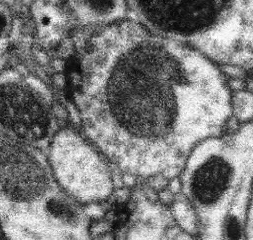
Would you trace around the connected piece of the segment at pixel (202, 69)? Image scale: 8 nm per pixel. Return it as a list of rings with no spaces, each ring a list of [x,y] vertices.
[[[134,16],[124,21],[101,26],[99,32],[87,39],[86,42],[87,52],[83,55],[83,58],[77,58],[76,55],[69,61],[66,71],[69,83],[68,89],[72,93],[70,99],[75,102],[76,107],[81,112],[82,133],[88,140],[95,143],[97,149],[111,164],[117,164],[122,173],[141,176],[143,179],[156,175],[162,175],[167,181],[179,178],[187,167],[192,150],[198,143],[202,142],[203,139],[219,138],[226,134],[226,121],[232,117],[234,111],[233,91],[226,84],[226,79],[229,77],[220,71],[219,63],[204,55],[204,52],[198,51],[190,44],[182,41],[152,35],[151,31],[148,31],[144,24],[136,21]]]

